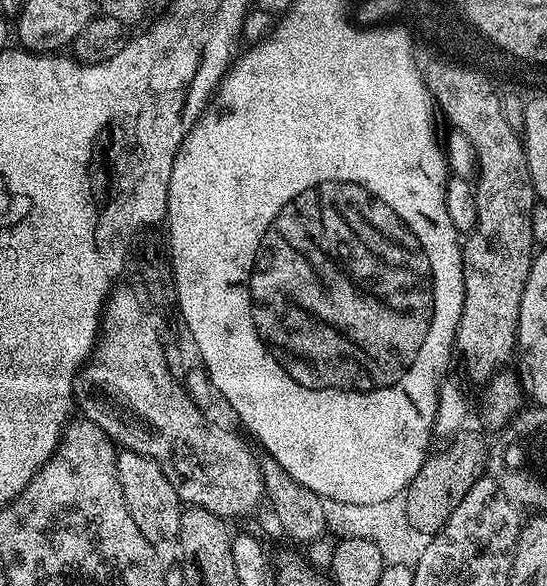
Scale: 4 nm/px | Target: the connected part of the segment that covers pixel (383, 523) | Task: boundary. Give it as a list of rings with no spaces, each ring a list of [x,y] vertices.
[[[393,496],[384,502],[368,502],[367,504],[349,504],[323,499],[326,527],[335,537],[364,538],[380,550],[383,565],[395,564],[413,568],[420,562],[424,550],[428,550],[431,533],[421,532],[408,526],[408,513],[404,510],[402,496]]]

